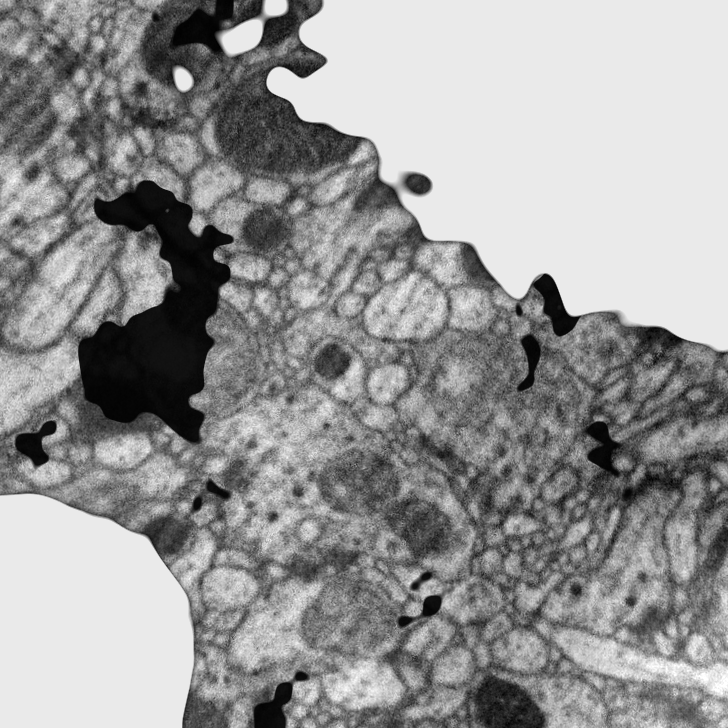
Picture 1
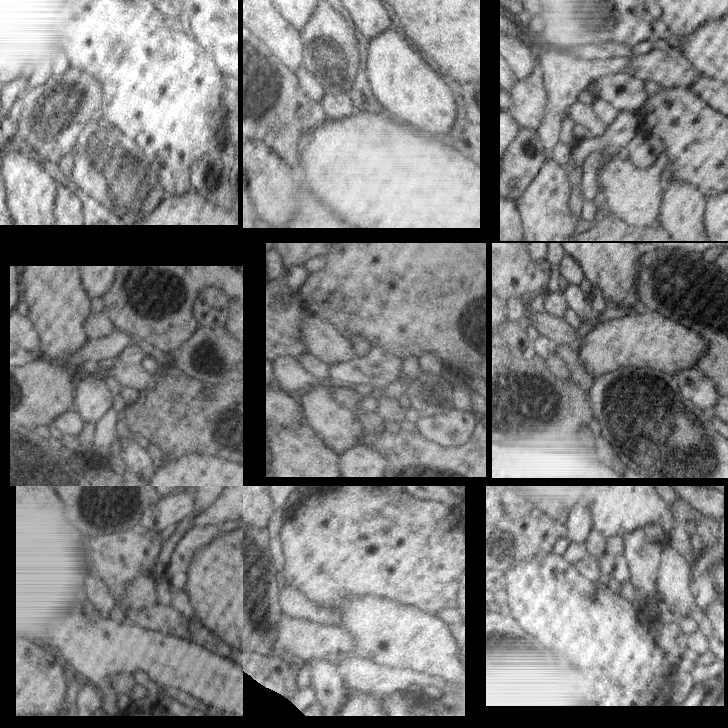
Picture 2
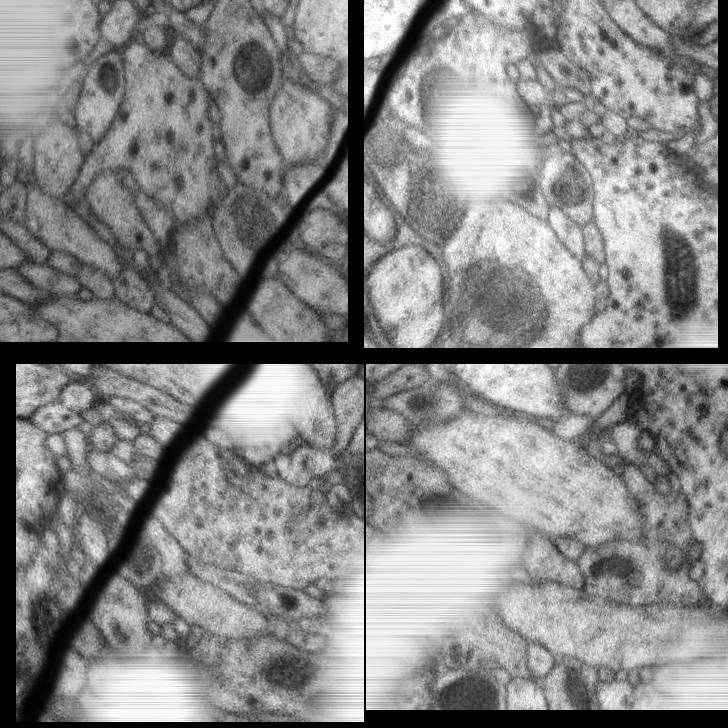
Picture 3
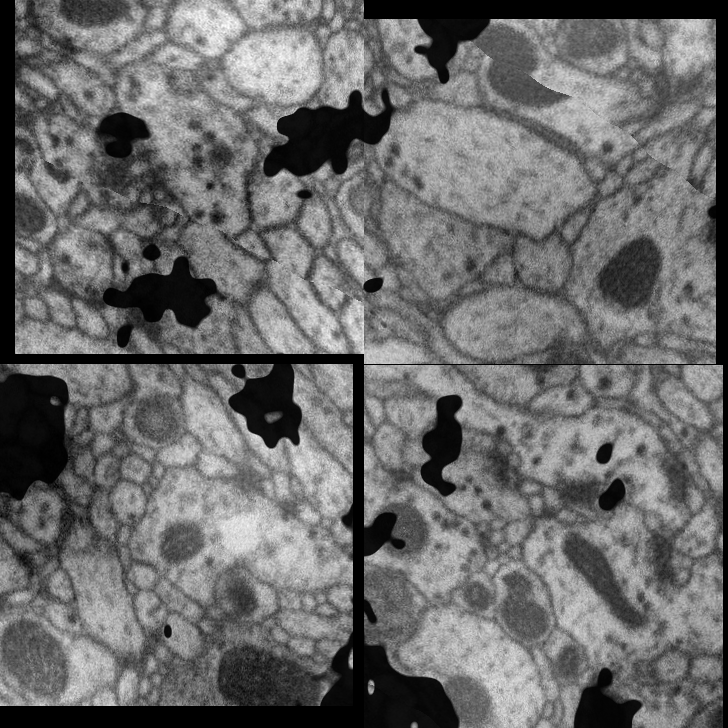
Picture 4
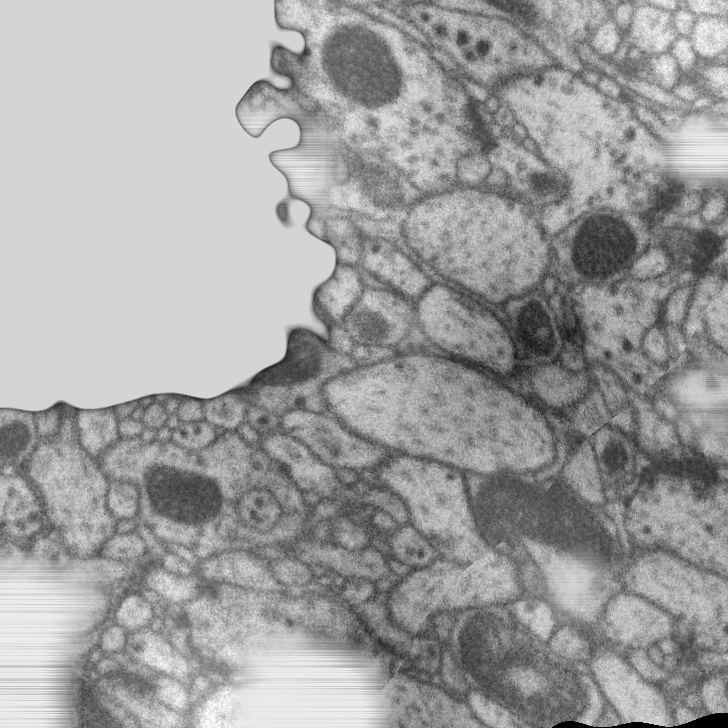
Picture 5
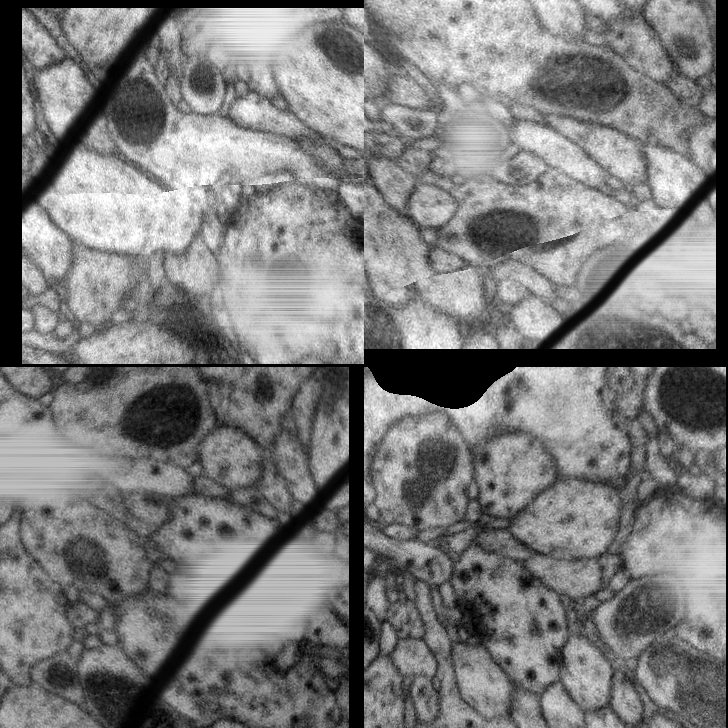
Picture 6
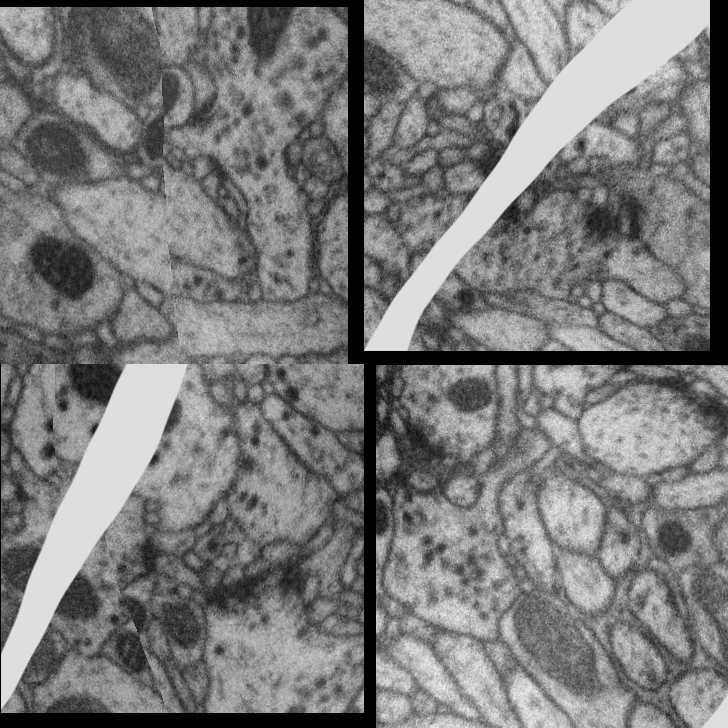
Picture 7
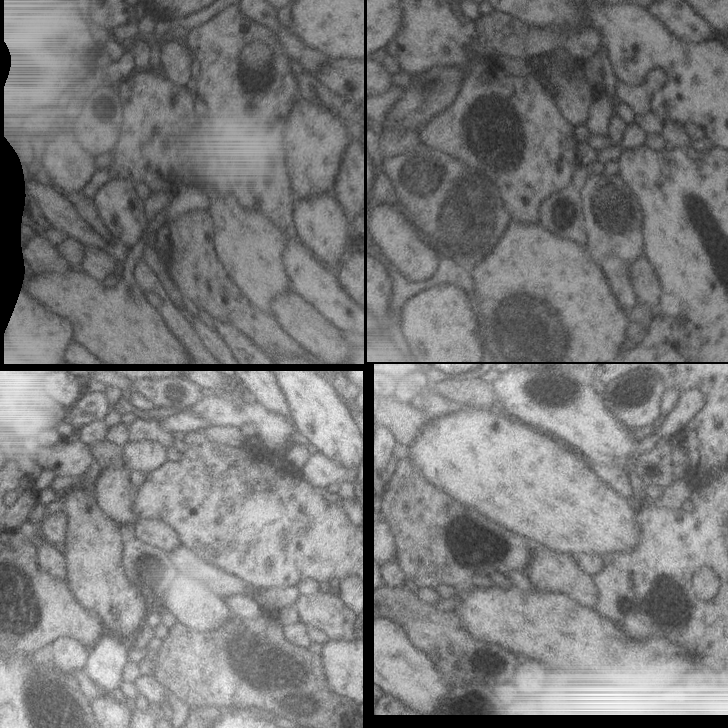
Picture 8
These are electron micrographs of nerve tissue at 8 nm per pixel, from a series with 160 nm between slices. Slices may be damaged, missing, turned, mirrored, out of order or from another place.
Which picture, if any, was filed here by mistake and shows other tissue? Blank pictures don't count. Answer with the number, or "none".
1

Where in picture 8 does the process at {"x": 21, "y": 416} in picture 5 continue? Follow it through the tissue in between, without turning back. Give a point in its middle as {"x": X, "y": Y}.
{"x": 42, "y": 336}

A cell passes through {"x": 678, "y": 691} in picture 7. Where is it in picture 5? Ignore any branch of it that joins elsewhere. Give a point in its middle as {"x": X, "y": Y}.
{"x": 459, "y": 326}

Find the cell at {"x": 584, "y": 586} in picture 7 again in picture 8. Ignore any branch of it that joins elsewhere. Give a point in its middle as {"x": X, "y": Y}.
{"x": 321, "y": 226}

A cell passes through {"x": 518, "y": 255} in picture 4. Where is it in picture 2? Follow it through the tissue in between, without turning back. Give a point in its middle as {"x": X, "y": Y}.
{"x": 246, "y": 499}

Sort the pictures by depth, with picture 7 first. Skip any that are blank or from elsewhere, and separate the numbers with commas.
7, 3, 8, 4, 6, 2, 5

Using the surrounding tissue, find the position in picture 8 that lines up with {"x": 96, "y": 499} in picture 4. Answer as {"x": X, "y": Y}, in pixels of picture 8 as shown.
{"x": 108, "y": 449}

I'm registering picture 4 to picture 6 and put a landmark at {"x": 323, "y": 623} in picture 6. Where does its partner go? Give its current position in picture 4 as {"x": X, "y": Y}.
{"x": 717, "y": 552}

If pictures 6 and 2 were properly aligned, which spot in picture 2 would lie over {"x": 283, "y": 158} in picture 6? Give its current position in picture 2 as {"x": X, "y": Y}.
{"x": 193, "y": 670}

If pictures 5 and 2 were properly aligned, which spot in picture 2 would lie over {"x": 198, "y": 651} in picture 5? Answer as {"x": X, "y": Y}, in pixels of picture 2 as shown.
{"x": 141, "y": 426}

